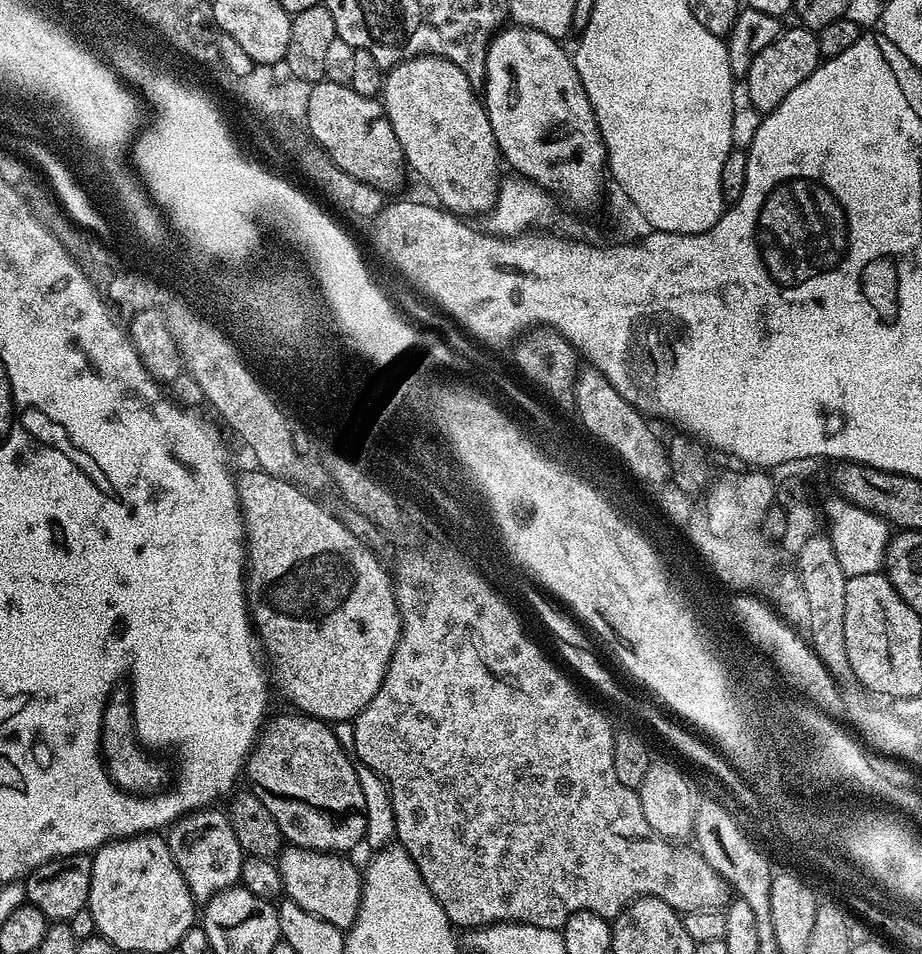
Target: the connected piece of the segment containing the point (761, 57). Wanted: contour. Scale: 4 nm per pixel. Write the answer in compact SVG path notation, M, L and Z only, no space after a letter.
M803 26L796 28L785 27L766 50L753 56L750 62L750 70L746 77L748 83L748 100L760 111L760 114L767 114L777 108L784 101L790 90L795 90L814 74L814 70L822 62L822 55L819 50L817 33L813 29Z

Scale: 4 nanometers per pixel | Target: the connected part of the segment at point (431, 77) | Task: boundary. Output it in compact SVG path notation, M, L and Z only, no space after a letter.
M421 54L387 69L382 89L384 111L394 126L407 167L432 187L443 207L464 218L479 217L496 207L502 179L500 148L490 130L483 99L472 88L474 81L454 62Z

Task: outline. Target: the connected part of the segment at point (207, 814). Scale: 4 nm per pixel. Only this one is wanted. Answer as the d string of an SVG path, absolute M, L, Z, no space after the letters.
M212 806L193 810L188 815L181 816L166 832L170 854L182 878L186 878L192 899L197 902L207 902L214 898L214 894L239 885L240 871L246 859L232 829L231 819L216 810Z

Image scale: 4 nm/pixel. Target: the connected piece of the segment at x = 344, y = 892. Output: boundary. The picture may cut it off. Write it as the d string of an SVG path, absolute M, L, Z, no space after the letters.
M288 846L278 857L278 867L282 874L283 895L293 900L302 910L338 926L342 930L351 928L358 918L362 898L361 869L355 868L344 854L315 852L309 848Z

